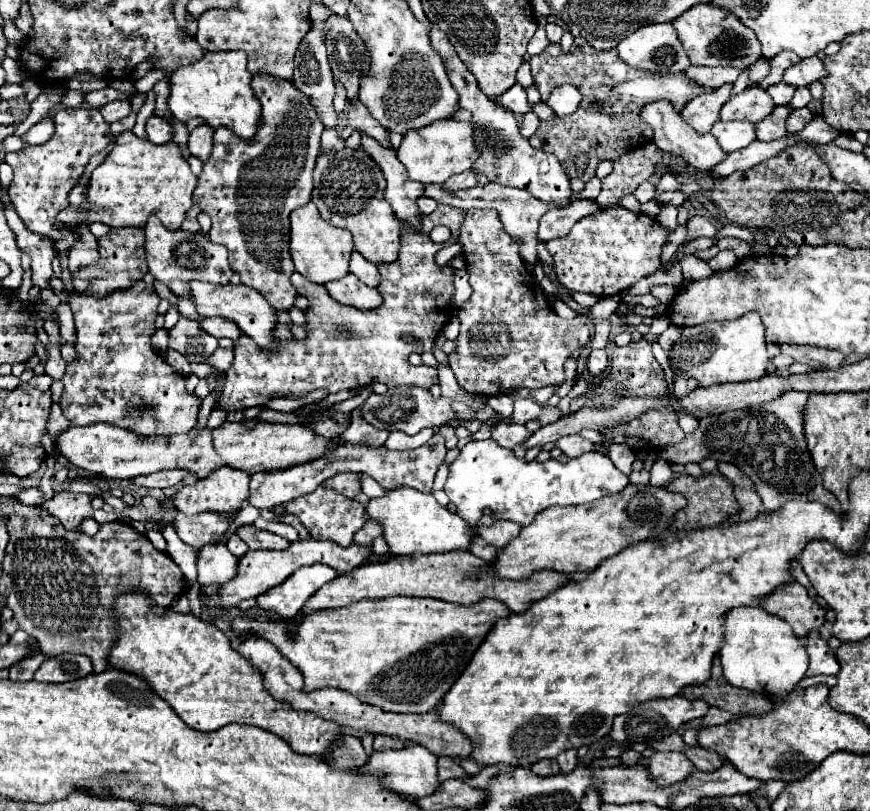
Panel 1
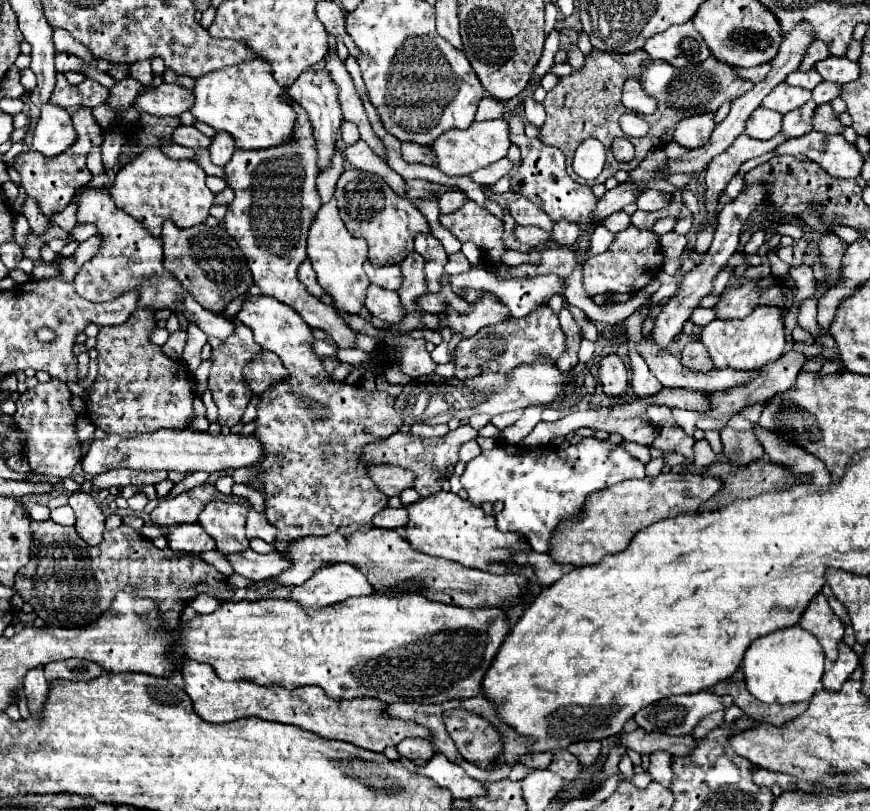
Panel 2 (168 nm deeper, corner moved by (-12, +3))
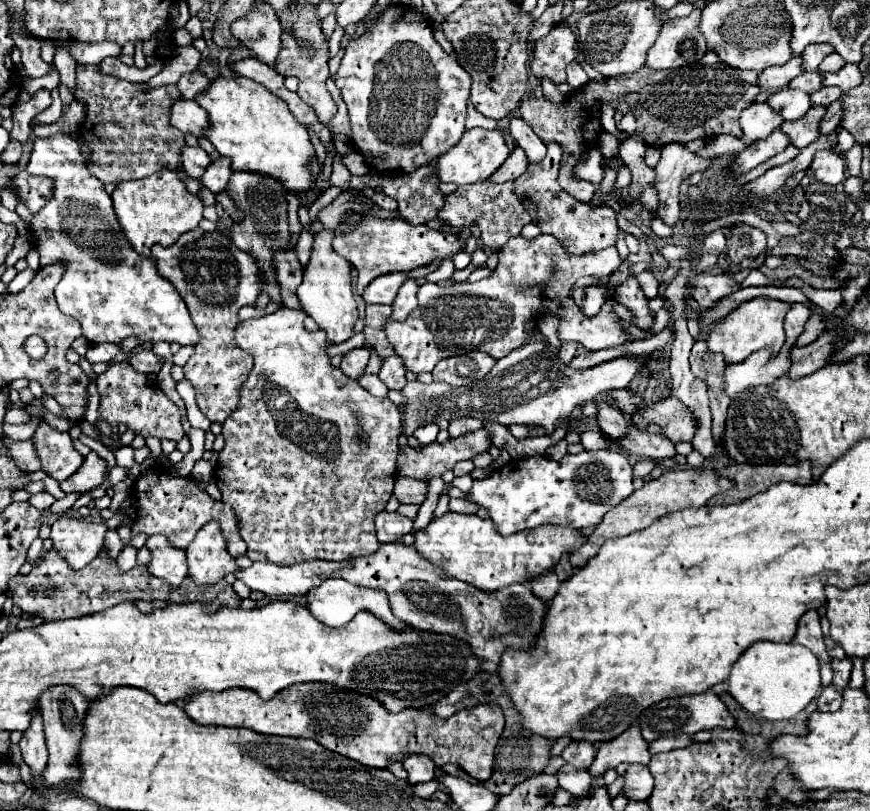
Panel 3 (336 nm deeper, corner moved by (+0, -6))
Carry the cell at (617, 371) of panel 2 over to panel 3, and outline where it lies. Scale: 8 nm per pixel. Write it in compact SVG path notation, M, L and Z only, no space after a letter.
M599 402L597 406L599 406L597 422L599 422L599 428L603 430L603 434L611 442L619 442L621 438L625 438L629 432L629 422L625 420L625 416L611 402Z

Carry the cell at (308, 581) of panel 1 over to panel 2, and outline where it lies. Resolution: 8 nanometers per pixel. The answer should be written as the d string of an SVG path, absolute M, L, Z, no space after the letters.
M327 563L321 565L307 583L291 587L289 599L303 607L321 609L349 597L371 593L373 587L359 569L351 567L349 563Z

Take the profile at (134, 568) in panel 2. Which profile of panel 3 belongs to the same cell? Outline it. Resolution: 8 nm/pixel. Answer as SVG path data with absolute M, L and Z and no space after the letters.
M55 550L47 552L43 556L41 566L33 568L29 576L17 576L11 580L9 590L13 592L13 602L27 614L37 614L43 620L57 620L57 618L79 618L85 614L99 612L101 608L111 608L121 602L137 602L137 600L165 600L171 604L191 604L191 602L201 602L209 608L209 612L215 612L219 606L229 606L229 608L239 608L241 598L235 594L229 582L221 580L215 588L199 588L197 584L191 584L191 578L183 582L183 588L167 588L163 580L155 580L147 572L147 566L135 566L129 572L119 572L117 562L107 556L105 550L83 570L73 570L59 560L59 554Z

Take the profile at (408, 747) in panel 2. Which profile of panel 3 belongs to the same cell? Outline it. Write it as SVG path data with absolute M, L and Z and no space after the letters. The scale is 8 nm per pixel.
M409 756L407 762L403 762L405 770L409 772L409 784L421 784L435 778L435 762L429 756Z

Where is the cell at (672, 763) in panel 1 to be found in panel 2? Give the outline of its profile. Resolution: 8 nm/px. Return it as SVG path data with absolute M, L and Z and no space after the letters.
M655 751L651 753L651 763L649 763L649 775L653 781L661 783L663 787L671 787L673 779L673 769L671 769L673 757L667 751Z

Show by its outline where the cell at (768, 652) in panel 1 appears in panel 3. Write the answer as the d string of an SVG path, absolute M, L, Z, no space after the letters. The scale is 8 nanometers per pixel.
M755 642L733 664L727 692L753 716L763 720L789 720L799 714L819 692L819 664L815 654L795 642Z

